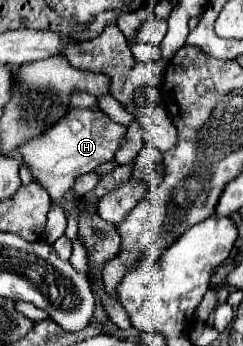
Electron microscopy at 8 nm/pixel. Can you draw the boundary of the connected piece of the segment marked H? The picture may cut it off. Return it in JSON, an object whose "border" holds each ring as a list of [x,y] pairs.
{"border":[[[69,108],[67,114],[61,120],[57,120],[51,128],[43,130],[39,136],[23,142],[17,148],[17,154],[21,156],[23,164],[31,172],[33,180],[41,182],[41,186],[49,192],[53,204],[51,212],[59,212],[59,217],[47,217],[47,228],[44,234],[49,244],[61,238],[67,227],[65,214],[57,206],[59,198],[65,192],[73,190],[79,176],[87,172],[95,172],[105,162],[113,162],[115,152],[125,144],[125,134],[127,134],[127,126],[113,122],[99,108]]]}

